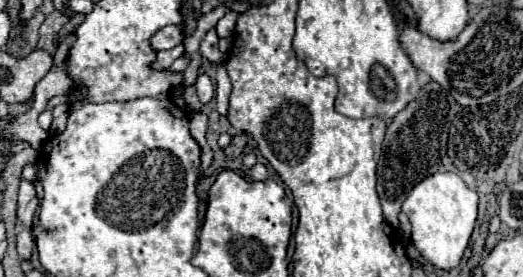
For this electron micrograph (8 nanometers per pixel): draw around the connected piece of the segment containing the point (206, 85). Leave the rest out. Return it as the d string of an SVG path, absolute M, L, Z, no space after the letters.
M198 75L196 93L198 93L198 99L200 99L202 103L208 103L208 101L214 97L214 85L212 85L212 81L210 81L208 75Z

